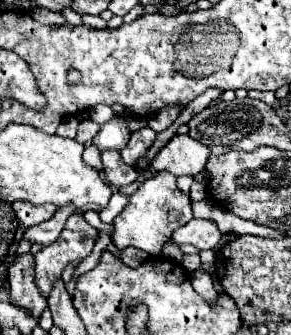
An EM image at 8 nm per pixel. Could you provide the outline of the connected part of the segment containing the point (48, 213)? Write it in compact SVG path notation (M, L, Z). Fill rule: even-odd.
M17 200L11 204L19 222L29 228L29 226L37 226L45 220L49 220L53 216L53 212L57 210L53 204L41 204L41 206L35 206L35 204L29 204L25 200Z

